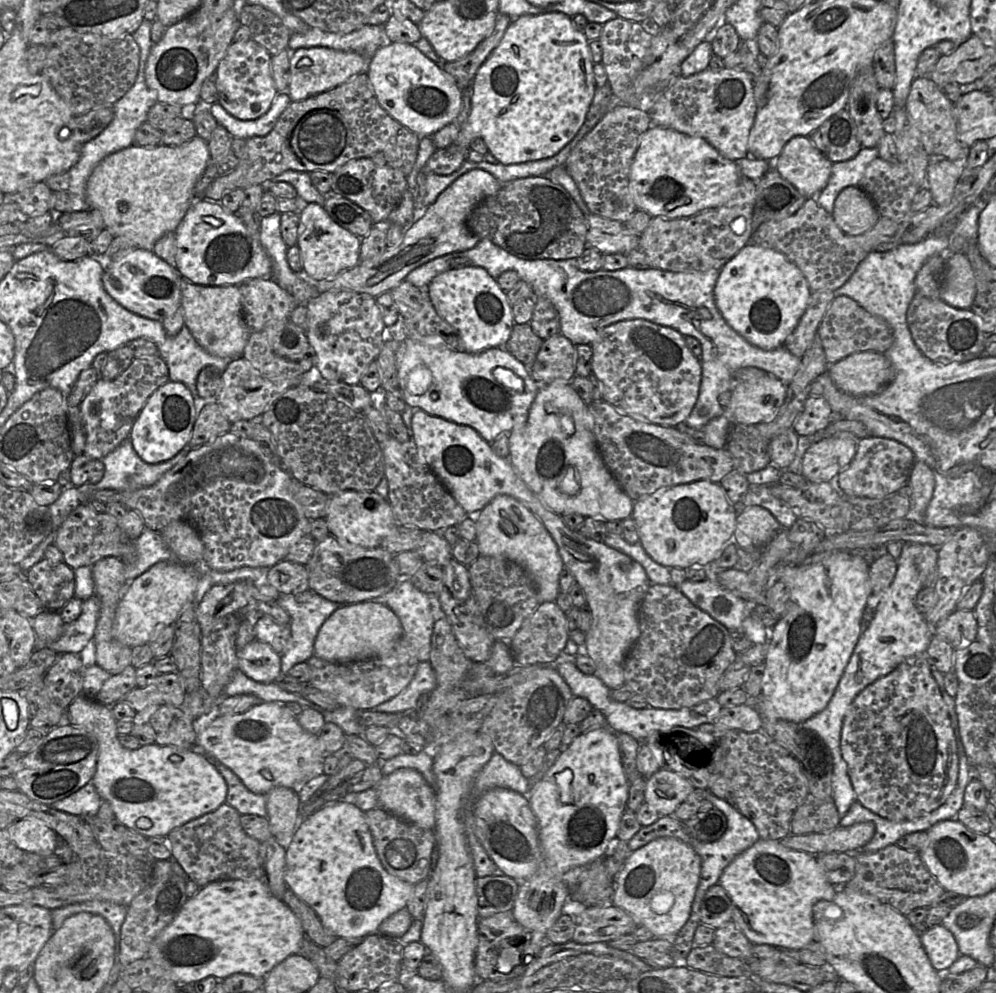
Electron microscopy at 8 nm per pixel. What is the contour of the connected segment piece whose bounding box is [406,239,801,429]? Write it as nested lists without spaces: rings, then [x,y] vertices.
[[[480,239],[476,246],[471,249],[436,257],[413,269],[406,276],[406,280],[418,288],[426,288],[434,277],[450,269],[451,258],[458,257],[469,259],[470,266],[483,267],[495,279],[507,270],[517,272],[520,280],[525,281],[532,287],[534,297],[545,297],[553,303],[560,317],[560,334],[567,337],[574,345],[592,344],[604,327],[621,320],[635,318],[646,319],[660,325],[669,326],[678,330],[683,335],[691,335],[698,339],[702,348],[702,353],[699,357],[702,368],[700,390],[691,413],[684,421],[686,425],[695,429],[702,429],[711,419],[725,413],[726,408],[719,401],[719,396],[725,391],[733,390],[733,372],[736,369],[746,366],[763,369],[767,373],[779,378],[788,388],[788,384],[801,362],[801,358],[790,353],[784,345],[772,350],[761,349],[749,343],[727,324],[718,310],[714,299],[714,287],[720,269],[712,268],[707,271],[672,272],[657,268],[636,269],[628,266],[620,270],[608,271],[600,269],[594,272],[586,272],[580,270],[575,265],[576,259],[522,259],[510,254],[490,240]]]

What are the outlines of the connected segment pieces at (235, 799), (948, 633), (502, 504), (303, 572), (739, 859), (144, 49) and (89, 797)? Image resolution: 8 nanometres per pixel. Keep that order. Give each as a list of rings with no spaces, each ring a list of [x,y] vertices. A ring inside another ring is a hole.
[[[204,750],[202,753],[214,764],[227,783],[226,804],[235,808],[241,815],[267,817],[266,795],[251,792],[232,770],[208,756]]]
[[[955,610],[934,628],[940,639],[945,639],[955,651],[978,640],[978,622],[974,611]]]
[[[505,494],[495,496],[479,512],[476,542],[479,547],[480,555],[501,556],[522,566],[529,573],[537,588],[540,603],[556,601],[560,594],[559,577],[564,569],[564,563],[559,553],[558,546],[538,517],[519,500]]]
[[[287,559],[269,568],[266,581],[280,594],[298,594],[310,588],[306,566]]]
[[[758,840],[754,845],[745,850],[743,853],[738,855],[724,870],[719,884],[727,892],[732,905],[733,905],[733,918],[732,921],[735,923],[737,928],[743,932],[743,934],[748,938],[748,940],[754,944],[770,945],[777,948],[795,949],[800,950],[807,944],[815,940],[815,924],[814,924],[814,905],[821,900],[832,900],[837,893],[837,890],[841,887],[836,887],[832,885],[827,876],[819,864],[817,857],[815,855],[789,849],[781,844],[780,841],[773,840]]]
[[[144,19],[139,28],[132,34],[140,48],[139,69],[133,86],[113,104],[114,117],[111,123],[95,138],[83,144],[78,162],[69,170],[70,186],[67,190],[71,200],[69,212],[86,211],[89,205],[86,200],[86,184],[94,168],[108,155],[134,145],[138,127],[147,121],[149,109],[158,102],[157,92],[146,83],[146,62],[154,43],[151,41],[153,21]]]
[[[89,782],[70,796],[49,806],[67,814],[92,817],[96,816],[102,801],[93,783]]]

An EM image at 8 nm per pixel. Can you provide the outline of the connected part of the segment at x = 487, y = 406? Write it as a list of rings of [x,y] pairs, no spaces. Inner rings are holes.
[[[406,338],[397,351],[397,365],[398,387],[408,406],[419,408],[457,424],[471,426],[489,443],[493,442],[499,434],[508,434],[524,426],[540,388],[540,384],[531,377],[528,367],[504,347],[470,353],[448,347],[433,347]]]

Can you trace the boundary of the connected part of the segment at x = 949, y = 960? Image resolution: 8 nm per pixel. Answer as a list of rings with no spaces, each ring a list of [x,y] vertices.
[[[942,924],[920,937],[922,946],[935,970],[946,973],[960,956],[954,935]]]

